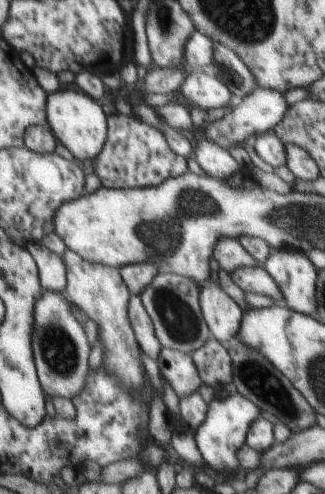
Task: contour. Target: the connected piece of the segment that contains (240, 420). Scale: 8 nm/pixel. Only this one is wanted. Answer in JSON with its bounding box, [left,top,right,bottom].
[195,393,260,478]

